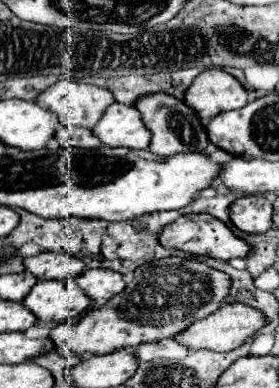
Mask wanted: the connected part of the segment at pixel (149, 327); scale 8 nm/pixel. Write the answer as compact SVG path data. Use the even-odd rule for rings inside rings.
M161 258L135 270L123 294L91 308L75 326L69 322L53 328L49 338L65 356L97 356L117 348L137 348L145 342L173 338L187 330L195 320L215 312L229 296L231 278L195 258Z

